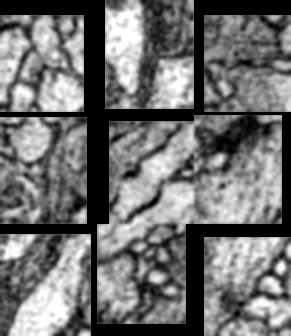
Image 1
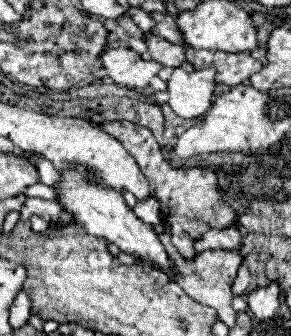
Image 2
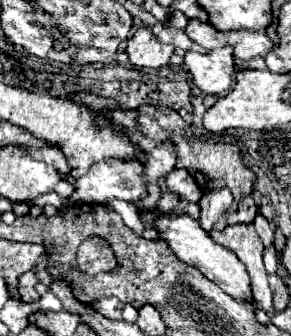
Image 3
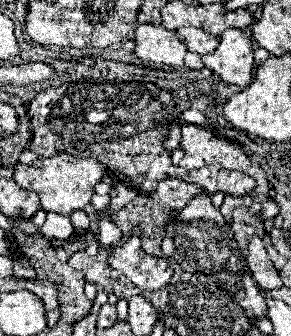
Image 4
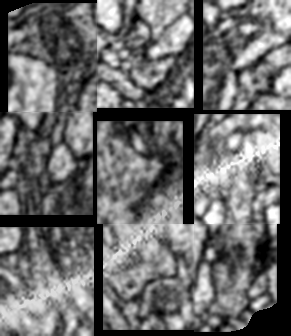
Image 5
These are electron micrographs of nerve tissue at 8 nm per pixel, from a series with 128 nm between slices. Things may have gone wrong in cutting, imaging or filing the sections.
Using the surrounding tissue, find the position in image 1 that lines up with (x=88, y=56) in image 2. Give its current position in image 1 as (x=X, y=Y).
(x=14, y=172)

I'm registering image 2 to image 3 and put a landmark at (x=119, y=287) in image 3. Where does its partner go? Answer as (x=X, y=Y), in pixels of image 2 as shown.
(x=91, y=305)

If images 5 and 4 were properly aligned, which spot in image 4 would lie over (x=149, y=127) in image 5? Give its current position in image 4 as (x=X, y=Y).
(x=200, y=227)

